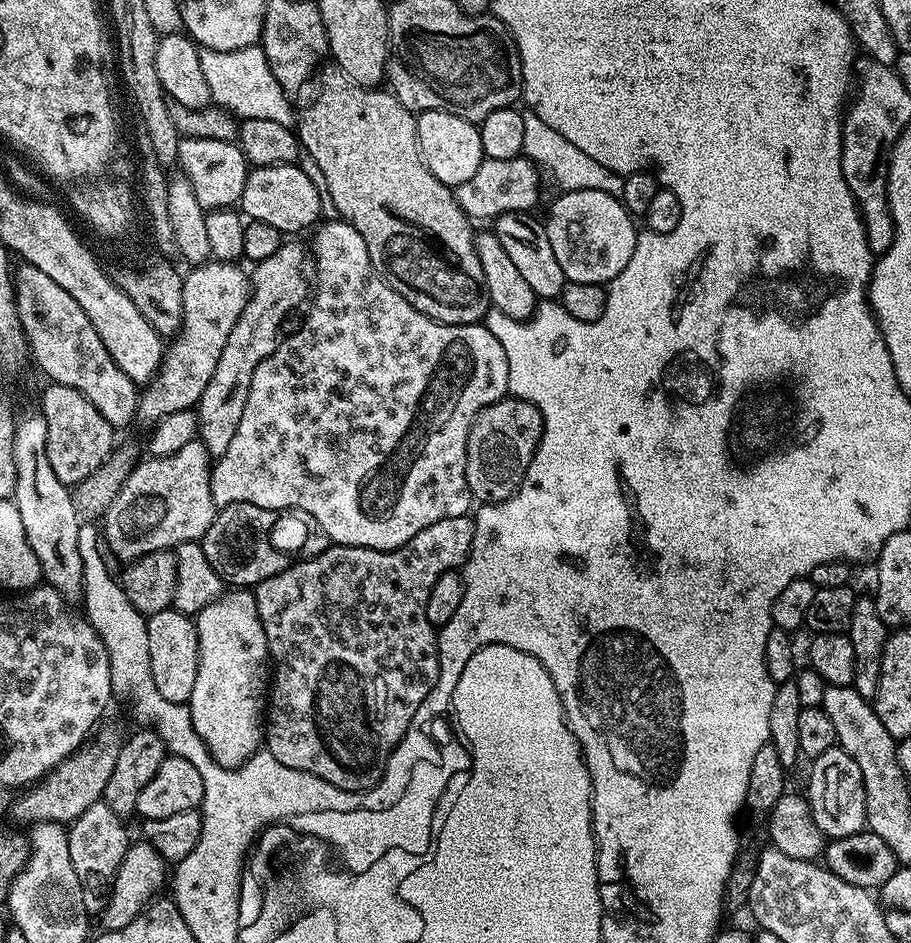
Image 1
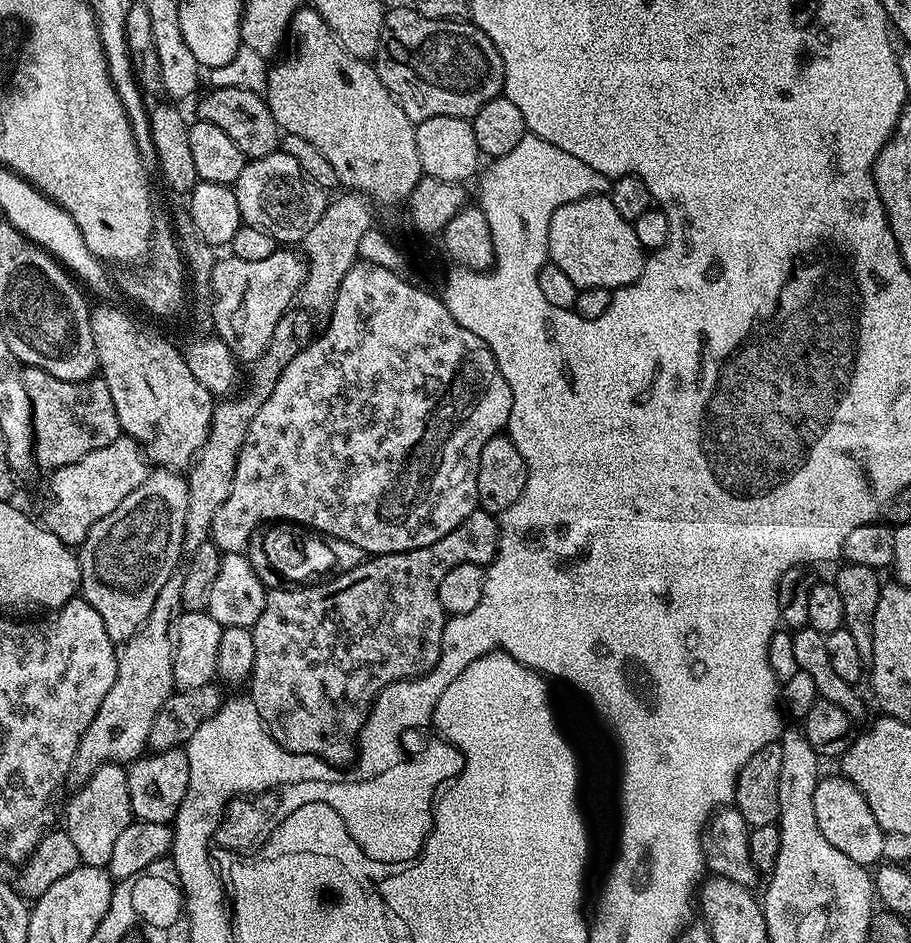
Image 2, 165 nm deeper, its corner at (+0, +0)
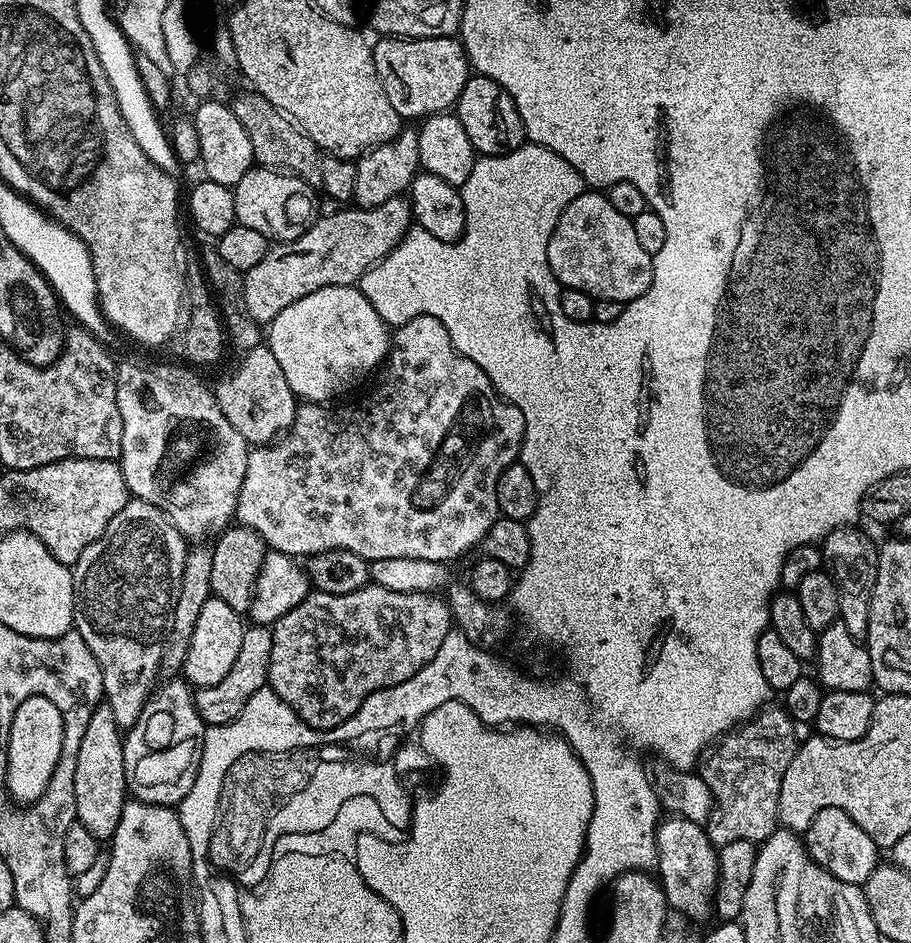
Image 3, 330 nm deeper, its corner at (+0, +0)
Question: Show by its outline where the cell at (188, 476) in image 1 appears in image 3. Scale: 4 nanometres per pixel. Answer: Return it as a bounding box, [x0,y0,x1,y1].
[72,498,188,730]

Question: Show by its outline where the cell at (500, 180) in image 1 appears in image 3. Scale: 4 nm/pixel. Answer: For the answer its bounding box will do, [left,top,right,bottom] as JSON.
[243,195,414,326]

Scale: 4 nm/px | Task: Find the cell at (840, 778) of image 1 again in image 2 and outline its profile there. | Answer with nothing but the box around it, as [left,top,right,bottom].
[814,775,886,866]

